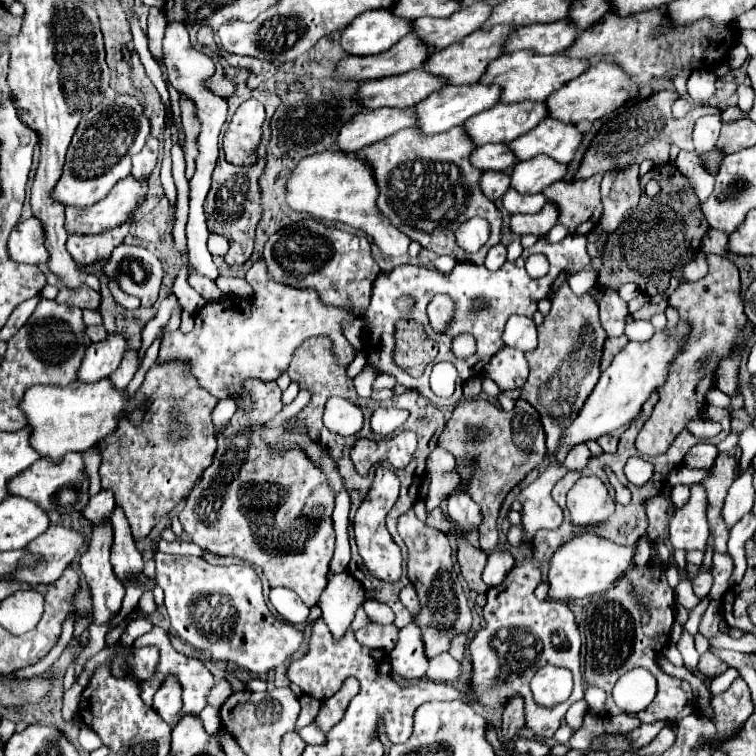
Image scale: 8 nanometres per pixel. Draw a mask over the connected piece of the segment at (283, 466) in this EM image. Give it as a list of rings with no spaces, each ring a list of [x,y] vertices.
[[[253,379],[253,383],[249,383],[249,399],[253,399],[249,415],[241,415],[239,407],[227,427],[217,433],[217,451],[213,463],[209,469],[205,469],[203,477],[191,489],[187,503],[183,503],[179,509],[179,521],[185,533],[191,535],[193,543],[197,543],[201,549],[215,555],[231,555],[261,567],[271,587],[287,587],[295,591],[307,607],[313,607],[327,585],[329,561],[333,557],[335,531],[331,515],[335,509],[335,493],[327,475],[301,447],[279,451],[261,441],[265,423],[283,409],[281,389],[277,383],[259,383]]]

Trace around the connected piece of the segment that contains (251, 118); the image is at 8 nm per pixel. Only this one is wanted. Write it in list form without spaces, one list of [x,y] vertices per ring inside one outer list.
[[[257,99],[241,103],[223,137],[225,159],[233,165],[257,165],[257,147],[263,135],[265,109]]]

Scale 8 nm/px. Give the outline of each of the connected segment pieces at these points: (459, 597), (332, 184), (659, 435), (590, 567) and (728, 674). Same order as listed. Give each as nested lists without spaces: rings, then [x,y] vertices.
[[[413,509],[399,517],[397,531],[409,549],[409,563],[407,563],[409,581],[413,583],[413,587],[421,599],[421,613],[417,617],[419,619],[417,625],[423,631],[425,653],[427,653],[427,657],[433,657],[433,655],[449,649],[449,641],[453,635],[469,631],[469,627],[471,627],[469,601],[463,593],[457,573],[453,571],[451,545],[449,545],[449,539],[445,533],[421,523],[415,517]]]
[[[323,151],[301,159],[287,181],[287,203],[291,209],[311,213],[315,219],[339,221],[365,231],[373,237],[377,247],[391,257],[405,255],[411,243],[407,235],[383,219],[377,207],[377,183],[373,179],[373,169],[367,167],[367,163],[357,161],[357,155],[345,155],[345,151]]]
[[[707,255],[707,263],[709,273],[703,279],[695,283],[681,283],[677,291],[669,295],[669,305],[677,307],[680,319],[689,321],[691,335],[683,351],[673,361],[667,383],[659,389],[659,403],[637,435],[637,451],[647,457],[665,453],[681,431],[689,431],[701,441],[709,441],[721,431],[719,423],[705,417],[707,391],[715,389],[719,361],[733,355],[737,339],[747,327],[747,315],[743,313],[743,295],[735,263],[717,255]]]
[[[583,533],[565,545],[561,545],[551,557],[551,569],[547,573],[549,581],[549,597],[553,599],[579,599],[591,597],[597,593],[605,593],[613,583],[625,575],[625,571],[633,565],[633,557],[637,553],[637,543],[633,545],[617,545],[605,537],[597,537],[593,533]]]
[[[729,667],[724,673],[713,680],[709,688],[711,698],[713,695],[726,691],[732,684],[732,681],[738,677],[740,677],[739,672],[735,668]]]

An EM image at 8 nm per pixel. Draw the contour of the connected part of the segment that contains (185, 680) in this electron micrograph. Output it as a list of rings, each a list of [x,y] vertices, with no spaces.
[[[155,627],[155,629],[151,629],[149,633],[137,637],[135,643],[133,643],[133,647],[145,647],[145,645],[155,645],[155,647],[159,647],[161,657],[159,657],[159,665],[157,665],[155,677],[153,677],[149,683],[141,683],[141,699],[147,703],[147,706],[151,707],[153,696],[157,693],[157,689],[163,685],[163,681],[165,681],[169,675],[175,675],[175,677],[179,679],[181,687],[183,687],[183,713],[185,713],[185,715],[189,715],[189,713],[199,713],[199,711],[207,705],[207,695],[209,695],[209,691],[213,689],[213,685],[215,685],[215,679],[213,679],[213,675],[209,673],[209,669],[207,669],[197,657],[187,657],[187,655],[175,651],[175,649],[171,647],[171,641],[169,641],[167,633],[165,633],[163,629],[159,629],[159,627]]]

